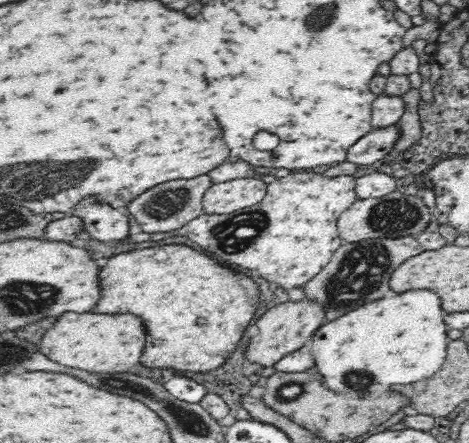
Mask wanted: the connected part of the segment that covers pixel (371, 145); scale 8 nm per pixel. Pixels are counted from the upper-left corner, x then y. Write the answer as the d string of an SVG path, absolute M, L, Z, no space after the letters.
M395 125L373 129L366 137L362 137L350 147L345 161L354 165L372 165L388 156L397 137L398 130Z

